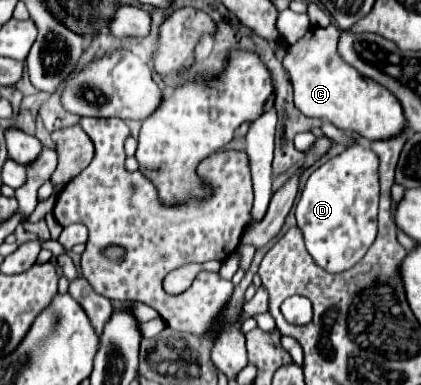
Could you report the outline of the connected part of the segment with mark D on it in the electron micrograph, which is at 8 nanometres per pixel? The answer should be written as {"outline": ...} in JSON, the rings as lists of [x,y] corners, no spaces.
{"outline":[[[366,145],[348,147],[308,177],[296,205],[296,221],[318,267],[342,273],[366,255],[378,233],[378,195],[378,157]]]}

